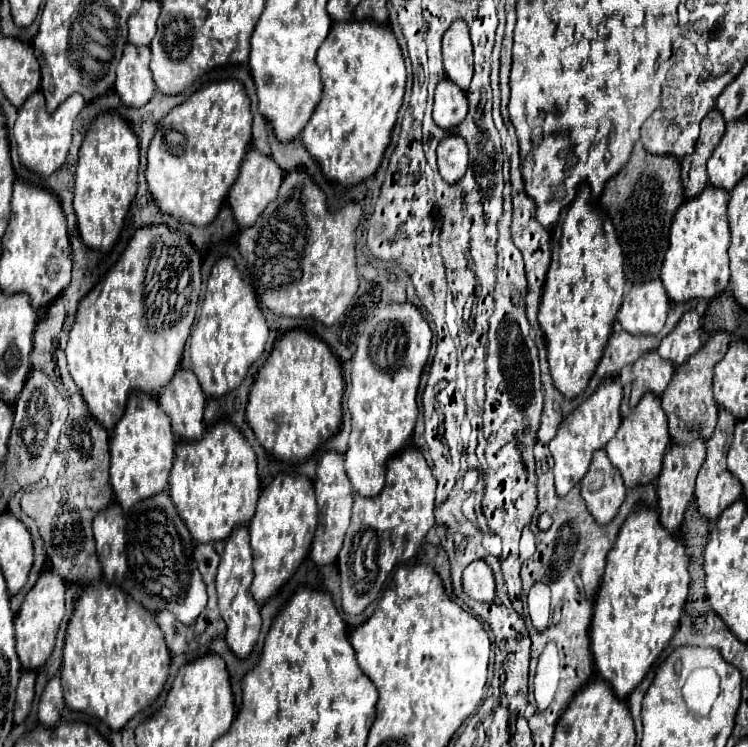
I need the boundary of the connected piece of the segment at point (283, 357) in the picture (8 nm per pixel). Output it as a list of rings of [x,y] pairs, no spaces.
[[[290,329],[278,339],[270,357],[256,373],[246,419],[258,443],[270,455],[286,463],[300,463],[340,429],[342,395],[344,377],[340,359],[316,335],[304,329]]]

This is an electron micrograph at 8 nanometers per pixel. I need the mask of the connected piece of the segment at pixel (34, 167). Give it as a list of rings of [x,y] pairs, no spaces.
[[[42,91],[32,93],[30,99],[26,99],[26,103],[18,109],[18,119],[14,125],[14,139],[18,143],[18,155],[20,155],[22,165],[44,177],[48,177],[58,167],[62,167],[70,149],[74,119],[78,117],[84,105],[86,105],[84,97],[80,93],[74,93],[54,113],[48,113]]]

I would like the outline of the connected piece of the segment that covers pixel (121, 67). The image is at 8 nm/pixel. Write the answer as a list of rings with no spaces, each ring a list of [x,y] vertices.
[[[126,43],[124,55],[116,69],[116,83],[114,83],[114,89],[124,105],[142,107],[154,95],[156,87],[148,65],[150,65],[150,49]]]

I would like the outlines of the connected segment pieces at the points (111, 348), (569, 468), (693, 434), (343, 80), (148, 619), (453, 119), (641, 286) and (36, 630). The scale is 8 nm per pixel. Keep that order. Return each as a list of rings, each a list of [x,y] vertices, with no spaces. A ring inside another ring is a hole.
[[[168,225],[138,227],[130,237],[116,265],[96,283],[96,287],[80,301],[74,327],[70,331],[66,359],[70,375],[80,389],[90,413],[112,431],[120,421],[128,393],[140,389],[144,393],[160,393],[180,367],[184,343],[196,319],[200,295],[200,255],[188,239]]]
[[[604,377],[598,389],[572,411],[558,427],[556,437],[550,443],[550,451],[554,457],[554,475],[556,475],[556,493],[566,495],[588,471],[592,453],[602,449],[616,433],[620,425],[620,401],[622,401],[622,385],[614,377]]]
[[[716,331],[710,335],[710,339],[700,347],[684,367],[676,367],[672,375],[672,383],[662,395],[662,409],[668,417],[668,427],[670,427],[670,437],[674,443],[686,445],[692,439],[704,437],[708,439],[716,427],[718,419],[718,403],[712,395],[712,375],[714,375],[714,365],[724,357],[726,349],[730,345],[730,337],[724,331]]]
[[[350,19],[350,23],[332,25],[330,35],[318,49],[316,63],[322,71],[324,93],[300,135],[324,175],[350,187],[376,173],[390,143],[404,99],[404,57],[390,25]]]
[[[96,585],[82,593],[66,629],[62,659],[64,701],[72,711],[100,717],[118,731],[162,691],[170,651],[154,615],[112,585]]]
[[[444,77],[436,87],[434,121],[444,131],[454,131],[468,115],[468,97]]]
[[[658,279],[634,283],[620,307],[620,325],[634,335],[658,333],[664,327],[670,299]]]
[[[42,571],[36,585],[26,593],[20,611],[14,619],[16,653],[24,669],[38,669],[50,657],[58,627],[64,619],[64,593],[66,593],[64,579],[60,579],[60,573],[56,571]]]

